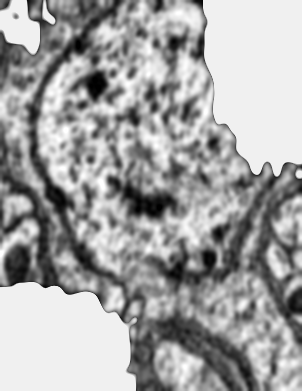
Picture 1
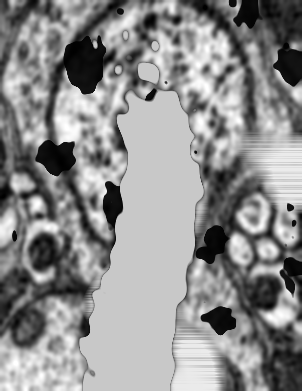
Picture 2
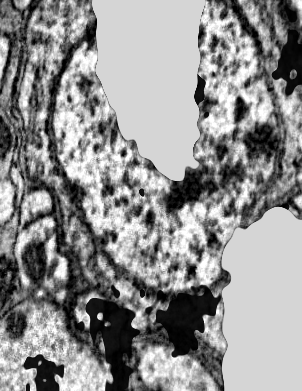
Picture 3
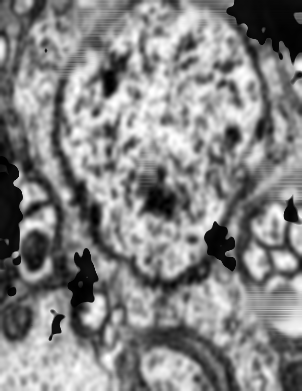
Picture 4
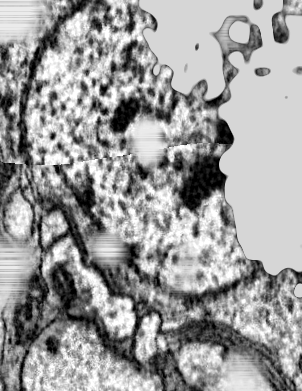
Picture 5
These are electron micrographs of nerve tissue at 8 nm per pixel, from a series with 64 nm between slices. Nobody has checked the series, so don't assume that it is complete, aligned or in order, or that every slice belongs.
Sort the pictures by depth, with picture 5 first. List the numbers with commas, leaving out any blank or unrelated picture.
5, 3, 1, 4, 2

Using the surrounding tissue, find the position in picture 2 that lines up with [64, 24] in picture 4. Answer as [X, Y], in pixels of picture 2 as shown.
[55, 16]

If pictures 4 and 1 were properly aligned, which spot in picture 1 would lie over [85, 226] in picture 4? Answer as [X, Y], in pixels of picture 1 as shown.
[68, 237]

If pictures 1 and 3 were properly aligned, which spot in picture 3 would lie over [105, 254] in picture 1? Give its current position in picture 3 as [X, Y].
[122, 243]

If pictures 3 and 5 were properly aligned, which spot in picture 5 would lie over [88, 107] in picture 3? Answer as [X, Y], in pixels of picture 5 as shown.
[61, 117]

